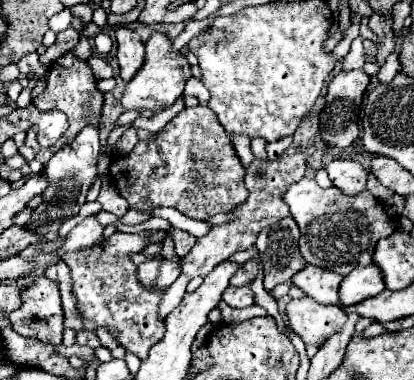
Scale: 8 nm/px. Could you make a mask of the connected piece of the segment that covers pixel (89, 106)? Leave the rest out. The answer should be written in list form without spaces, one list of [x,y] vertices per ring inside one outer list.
[[[72,50],[66,52],[64,56],[60,56],[58,60],[54,60],[54,62],[48,66],[44,92],[42,92],[38,98],[34,98],[34,106],[36,106],[38,110],[54,110],[54,108],[60,108],[60,110],[68,116],[70,126],[68,126],[66,134],[64,134],[54,146],[50,146],[50,148],[42,148],[42,146],[38,144],[38,140],[36,140],[36,134],[28,134],[28,136],[26,136],[26,146],[34,148],[36,160],[42,162],[42,164],[46,164],[60,148],[64,148],[68,142],[72,142],[72,138],[76,138],[76,134],[78,134],[84,126],[88,126],[88,124],[92,124],[92,122],[96,122],[96,124],[100,126],[102,104],[104,104],[104,96],[102,96],[102,92],[100,92],[98,86],[96,86],[96,78],[94,78],[92,68],[88,66],[88,62],[76,58],[76,56],[72,54]]]

